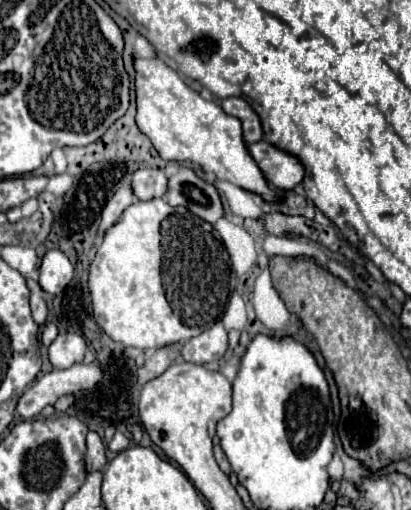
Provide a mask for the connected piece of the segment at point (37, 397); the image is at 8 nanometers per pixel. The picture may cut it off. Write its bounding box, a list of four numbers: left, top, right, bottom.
[17,362,103,420]

